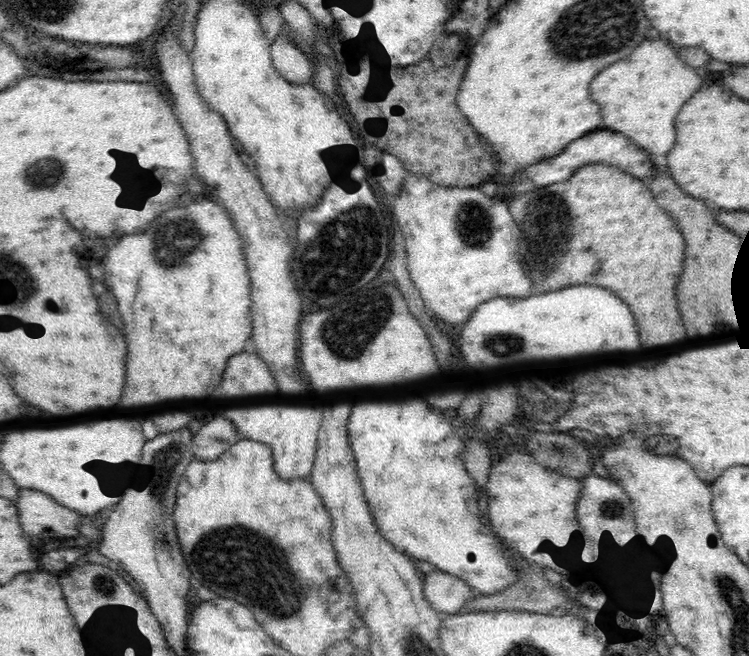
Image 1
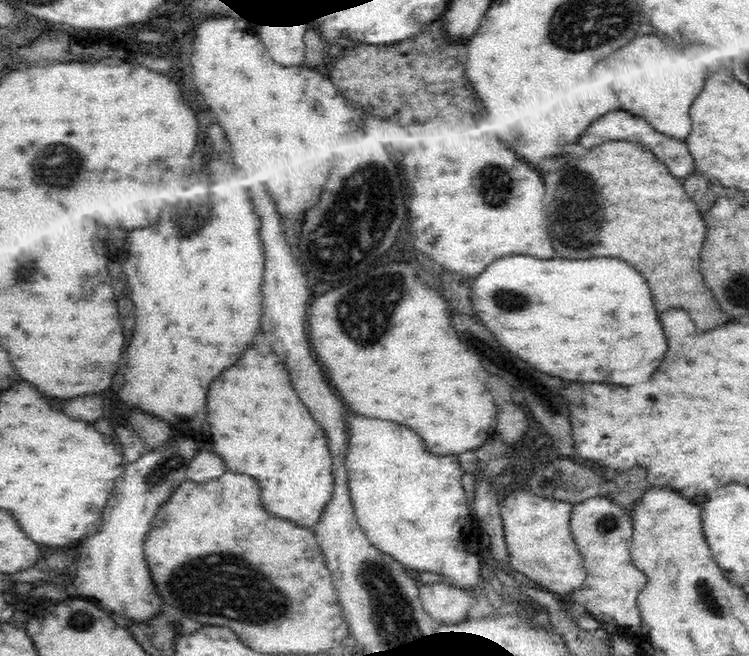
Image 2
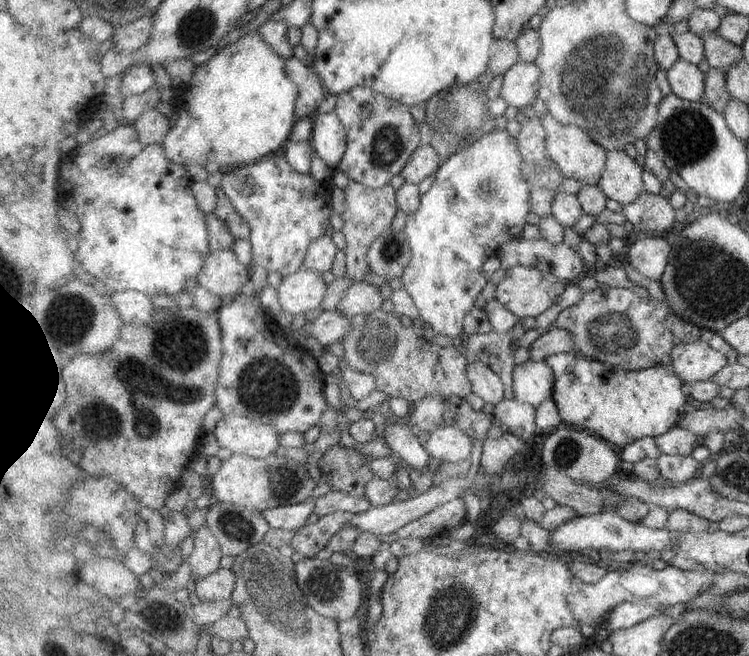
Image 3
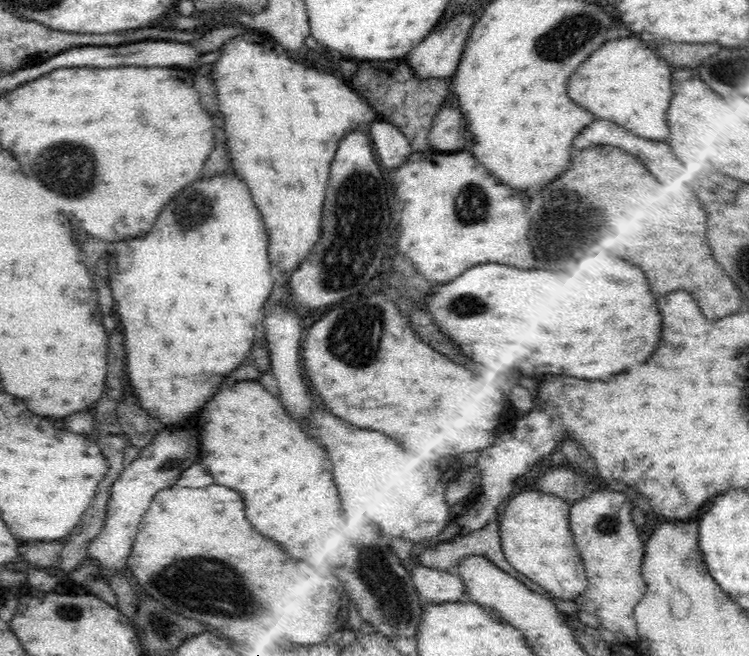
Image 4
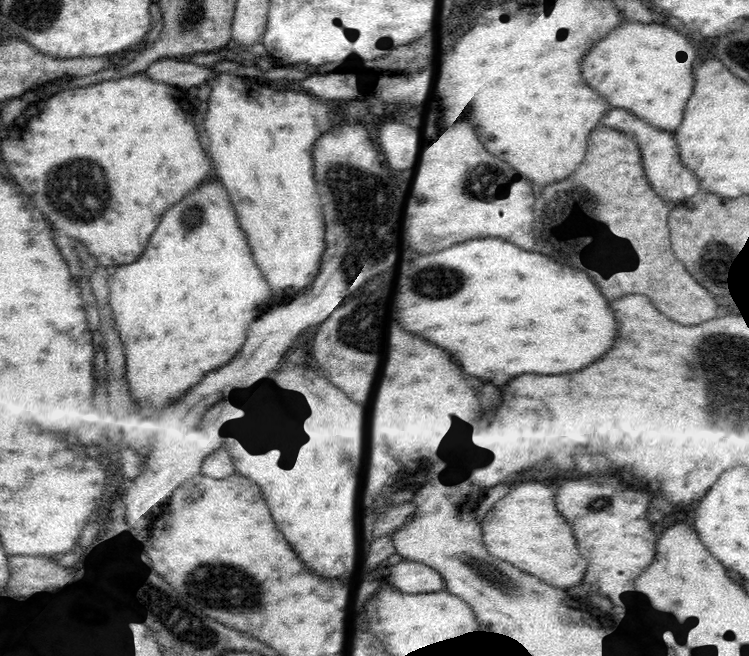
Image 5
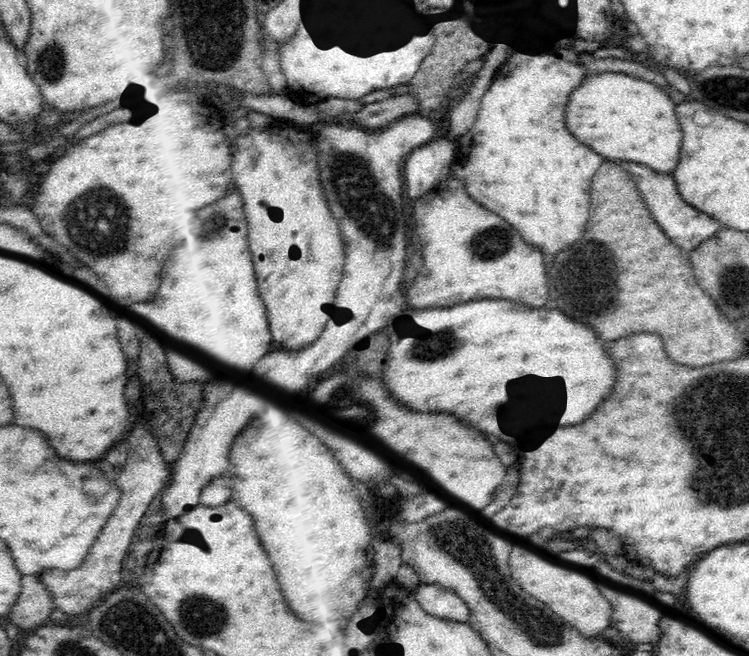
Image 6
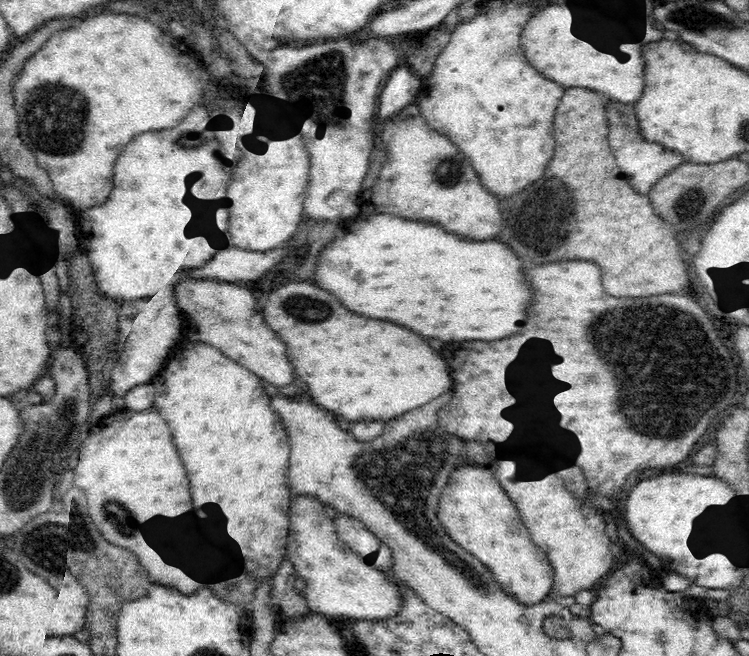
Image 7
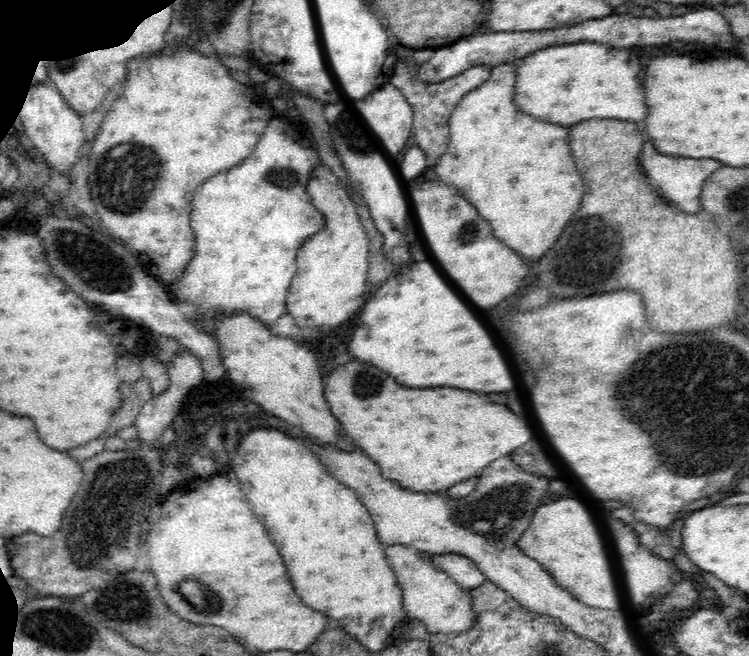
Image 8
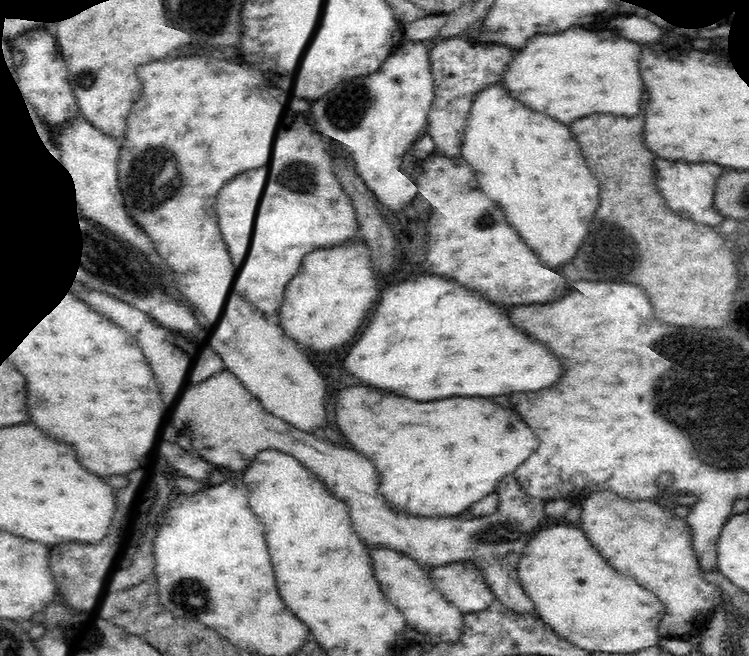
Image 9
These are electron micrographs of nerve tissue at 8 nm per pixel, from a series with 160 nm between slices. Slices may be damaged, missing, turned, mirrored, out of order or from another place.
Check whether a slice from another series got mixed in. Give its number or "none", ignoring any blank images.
3

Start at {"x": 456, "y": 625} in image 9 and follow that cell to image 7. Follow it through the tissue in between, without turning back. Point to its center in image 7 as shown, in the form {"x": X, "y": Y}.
{"x": 344, "y": 589}

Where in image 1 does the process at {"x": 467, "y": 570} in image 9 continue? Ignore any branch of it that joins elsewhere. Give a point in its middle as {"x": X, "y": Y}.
{"x": 447, "y": 594}

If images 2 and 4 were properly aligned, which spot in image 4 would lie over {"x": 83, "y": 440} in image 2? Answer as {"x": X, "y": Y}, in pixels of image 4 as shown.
{"x": 77, "y": 449}

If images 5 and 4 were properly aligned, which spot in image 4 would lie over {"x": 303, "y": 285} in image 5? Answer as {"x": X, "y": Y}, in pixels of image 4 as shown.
{"x": 308, "y": 277}

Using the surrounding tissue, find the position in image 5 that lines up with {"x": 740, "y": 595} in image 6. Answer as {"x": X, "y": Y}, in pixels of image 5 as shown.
{"x": 745, "y": 532}

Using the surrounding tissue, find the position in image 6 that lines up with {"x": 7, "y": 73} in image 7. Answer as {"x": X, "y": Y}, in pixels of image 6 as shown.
{"x": 56, "y": 174}

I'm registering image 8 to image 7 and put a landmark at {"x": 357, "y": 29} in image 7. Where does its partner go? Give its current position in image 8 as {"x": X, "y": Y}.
{"x": 363, "y": 88}

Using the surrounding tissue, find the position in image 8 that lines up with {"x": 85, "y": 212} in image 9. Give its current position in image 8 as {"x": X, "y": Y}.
{"x": 61, "y": 205}

